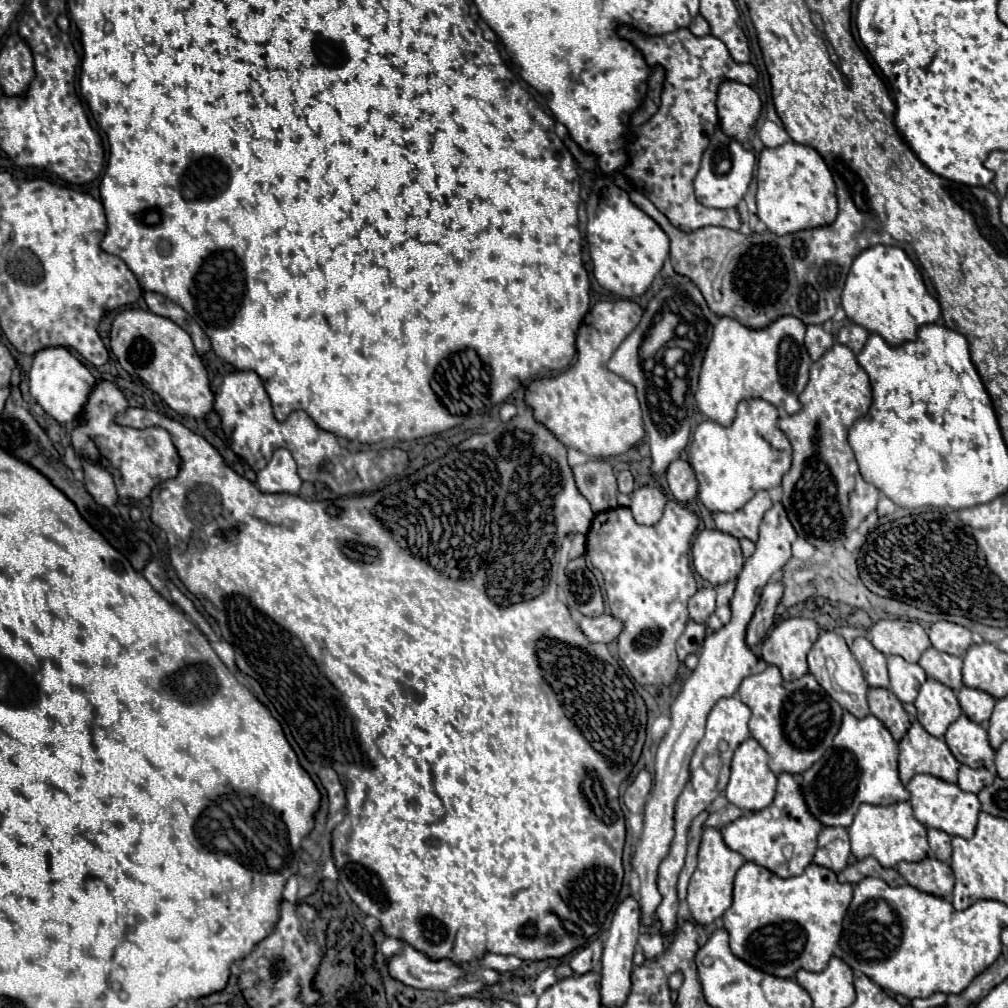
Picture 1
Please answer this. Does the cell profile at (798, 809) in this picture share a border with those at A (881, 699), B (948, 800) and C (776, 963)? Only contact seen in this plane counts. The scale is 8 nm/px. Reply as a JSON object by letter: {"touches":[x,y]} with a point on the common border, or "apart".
{"A":"apart","B":"apart","C":{"touches":[775,873]}}

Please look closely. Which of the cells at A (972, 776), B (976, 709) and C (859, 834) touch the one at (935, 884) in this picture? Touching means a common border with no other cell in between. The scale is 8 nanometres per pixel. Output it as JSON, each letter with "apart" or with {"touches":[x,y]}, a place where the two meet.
{"A":"apart","B":"apart","C":{"touches":[911,861]}}

